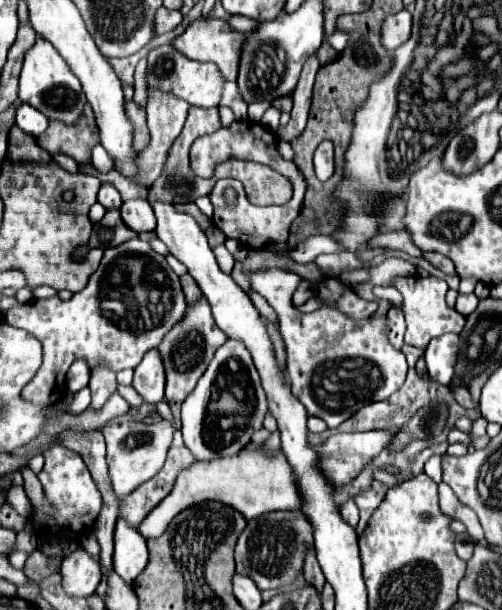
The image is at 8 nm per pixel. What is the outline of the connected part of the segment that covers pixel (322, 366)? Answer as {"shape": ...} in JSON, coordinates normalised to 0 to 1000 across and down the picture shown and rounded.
{"shape":[[[530,441],[494,444],[490,457],[498,477],[518,480],[554,513],[554,533],[574,582],[570,615],[582,628],[582,644],[622,684],[645,687],[653,703],[673,700],[717,667],[761,657],[801,634],[813,598],[805,579],[789,575],[773,559],[769,520],[701,526],[701,520],[669,507],[669,493],[693,477],[693,467],[673,457],[649,457],[633,470],[641,503],[625,513],[598,513],[582,500],[582,482],[598,462],[594,451],[562,441]]]}

